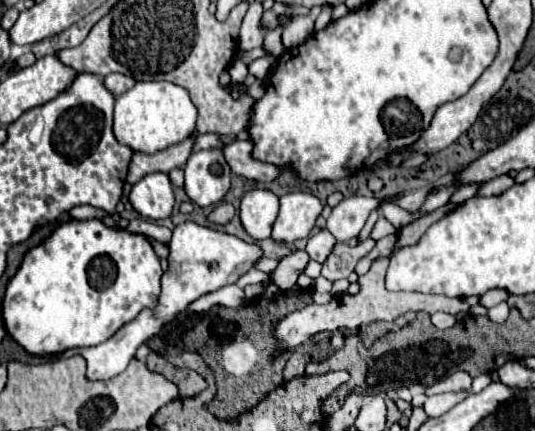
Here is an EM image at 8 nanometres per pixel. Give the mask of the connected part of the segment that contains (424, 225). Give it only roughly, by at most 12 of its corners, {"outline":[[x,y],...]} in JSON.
{"outline":[[454,204],[438,208],[414,224],[398,230],[398,246],[416,244],[436,220],[456,208]]}

